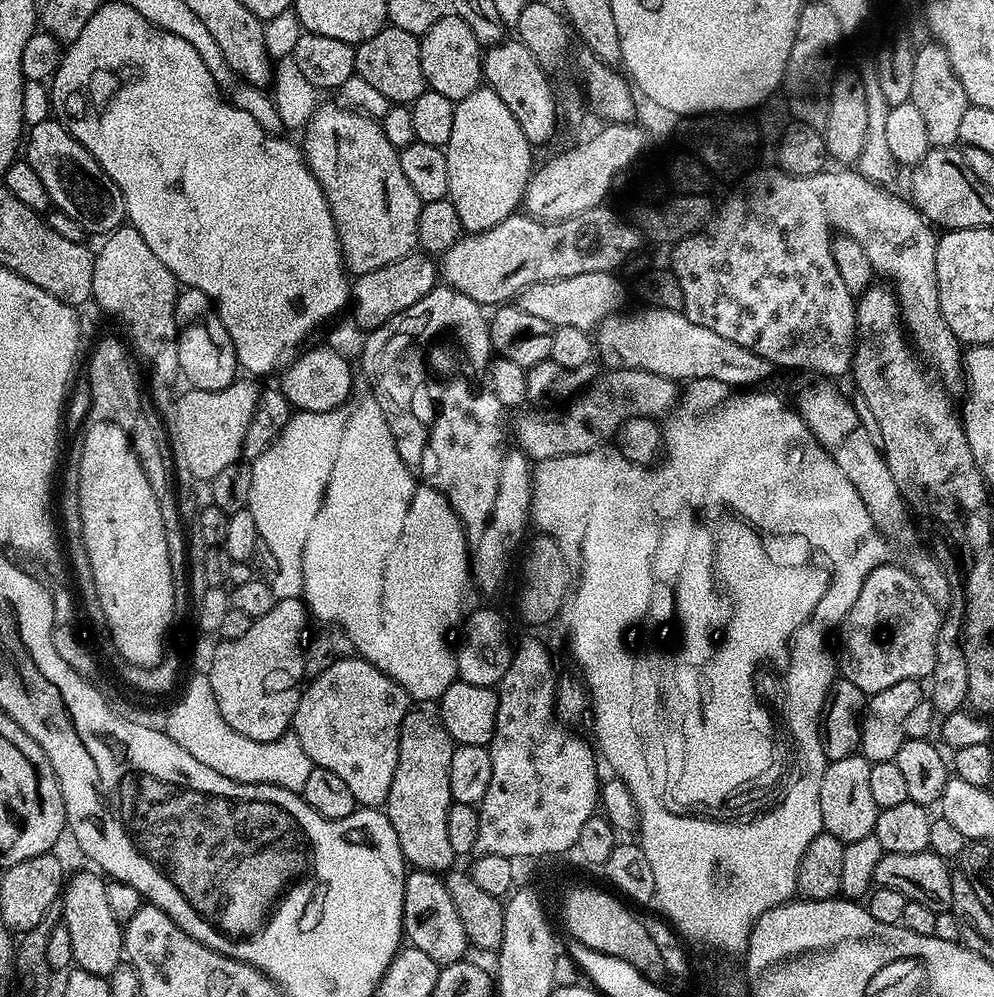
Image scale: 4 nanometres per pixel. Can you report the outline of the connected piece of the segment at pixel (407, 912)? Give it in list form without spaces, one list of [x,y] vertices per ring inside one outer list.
[[[412,870],[404,877],[404,936],[407,943],[422,950],[436,964],[443,966],[465,959],[470,945],[466,930],[462,930],[462,918],[458,918],[458,909],[446,890],[443,879],[435,872]]]

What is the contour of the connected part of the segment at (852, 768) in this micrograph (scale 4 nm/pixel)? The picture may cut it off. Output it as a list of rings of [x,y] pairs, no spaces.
[[[857,754],[841,760],[831,761],[825,767],[820,791],[820,809],[824,819],[823,831],[829,832],[845,844],[858,842],[858,838],[866,838],[876,831],[876,813],[874,794],[870,792],[870,770],[872,764]]]

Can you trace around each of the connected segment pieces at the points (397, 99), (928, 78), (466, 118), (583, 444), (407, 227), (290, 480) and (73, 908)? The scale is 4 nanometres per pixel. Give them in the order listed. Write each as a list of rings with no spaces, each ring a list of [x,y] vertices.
[[[385,26],[378,30],[378,34],[355,45],[355,50],[355,75],[361,76],[378,95],[385,96],[388,102],[410,106],[426,91],[420,37],[406,34],[406,30]]]
[[[927,43],[916,48],[914,90],[910,102],[918,114],[922,114],[929,145],[933,148],[950,148],[960,139],[958,130],[970,105],[966,90],[962,90],[962,82],[958,82],[958,74],[954,74],[954,66],[950,66],[950,54],[946,54],[944,47],[938,43]]]
[[[481,86],[474,94],[455,101],[454,130],[444,148],[446,170],[450,170],[447,199],[451,200],[464,232],[490,230],[521,207],[524,191],[534,171],[534,146],[522,134],[518,118],[492,88]]]
[[[619,366],[608,370],[608,373],[587,385],[579,394],[572,397],[563,406],[552,406],[549,412],[528,412],[524,410],[519,413],[516,421],[511,421],[510,432],[514,437],[517,448],[528,456],[529,461],[539,462],[541,460],[553,460],[563,456],[573,456],[574,454],[586,454],[603,449],[604,444],[613,439],[620,431],[621,426],[630,418],[642,418],[651,416],[653,418],[663,418],[668,415],[676,406],[678,399],[677,381],[670,378],[662,378],[662,374],[650,374],[650,370],[638,370],[637,368],[622,368]]]
[[[321,103],[310,118],[308,127],[303,129],[302,151],[308,169],[322,186],[340,235],[340,249],[344,255],[345,269],[353,277],[390,266],[402,257],[410,255],[417,247],[418,214],[422,201],[414,194],[414,186],[402,174],[402,162],[398,149],[390,146],[383,127],[368,116],[359,116],[348,108],[336,104]]]
[[[371,394],[359,396],[347,400],[345,404],[329,412],[297,411],[289,415],[288,425],[276,435],[272,445],[263,449],[256,461],[251,461],[252,485],[247,509],[250,514],[254,514],[254,526],[258,526],[263,547],[268,547],[276,559],[276,577],[271,577],[270,583],[277,597],[297,597],[304,601],[305,608],[315,619],[317,616],[328,624],[337,624],[336,628],[348,635],[353,642],[356,655],[361,660],[369,660],[391,680],[401,684],[413,701],[436,702],[458,679],[456,653],[453,645],[448,645],[448,635],[452,631],[455,633],[467,620],[469,612],[474,608],[472,599],[478,596],[468,558],[468,537],[464,525],[461,524],[454,509],[449,506],[445,496],[436,488],[425,484],[416,473],[411,472],[404,459],[400,457],[396,439],[386,422],[386,414],[382,414],[382,406],[378,406],[376,397]]]
[[[99,871],[76,872],[67,877],[62,889],[62,922],[70,930],[70,943],[74,945],[73,965],[90,974],[105,978],[122,962],[124,956],[124,929],[114,918],[106,899],[106,880]]]

